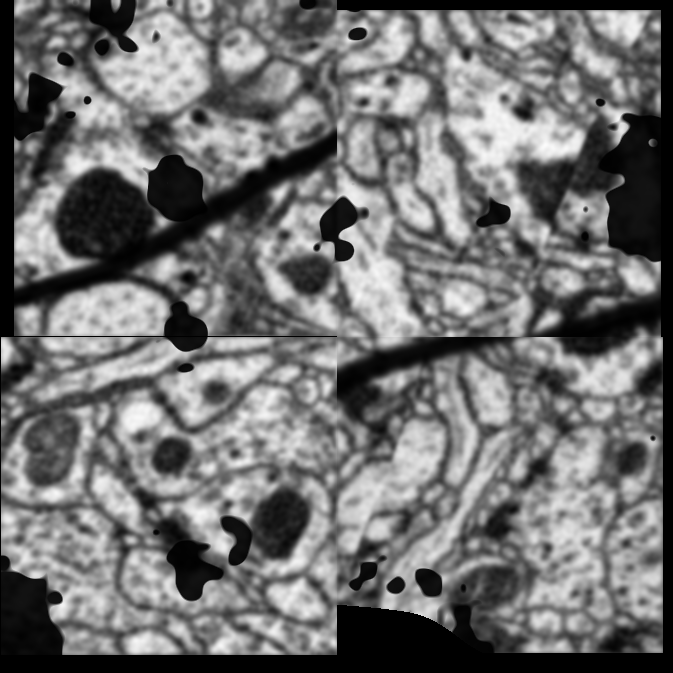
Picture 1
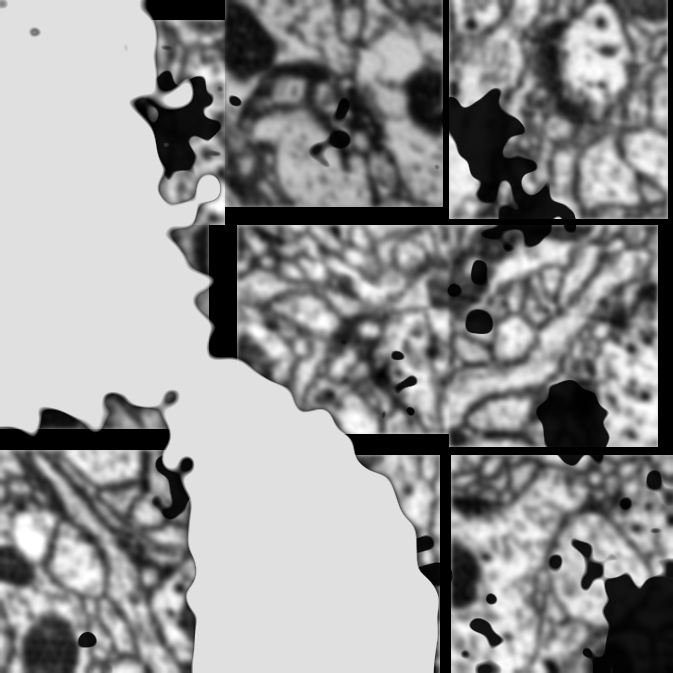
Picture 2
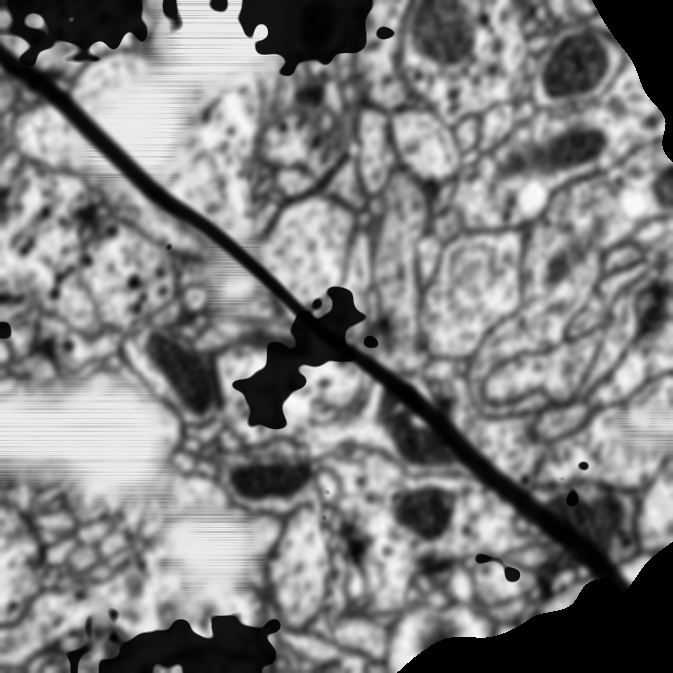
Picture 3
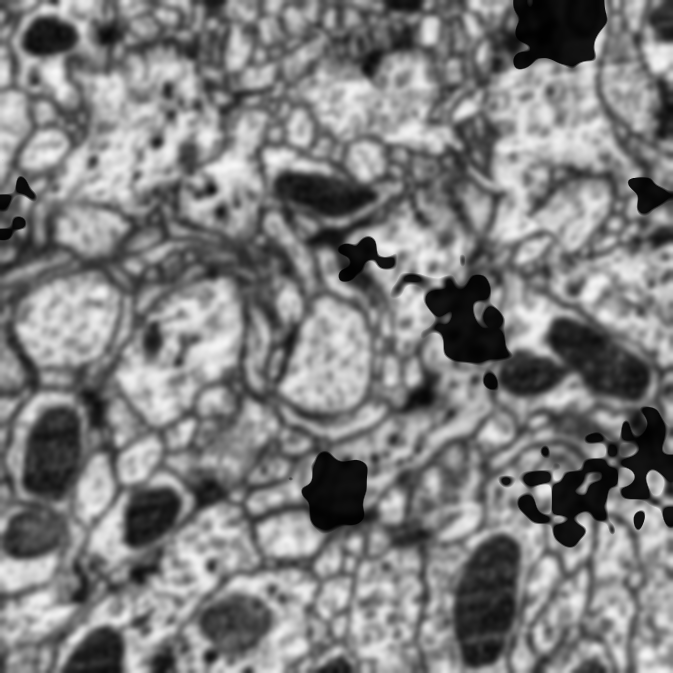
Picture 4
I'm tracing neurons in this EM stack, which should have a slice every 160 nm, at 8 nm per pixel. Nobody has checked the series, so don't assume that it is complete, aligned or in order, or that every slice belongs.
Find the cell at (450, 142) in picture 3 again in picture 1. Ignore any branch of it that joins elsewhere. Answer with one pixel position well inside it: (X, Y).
(196, 392)

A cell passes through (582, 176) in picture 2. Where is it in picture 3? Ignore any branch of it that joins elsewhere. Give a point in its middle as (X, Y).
(49, 132)

